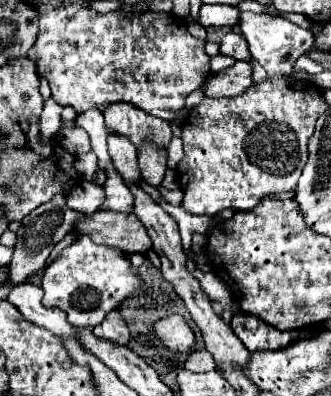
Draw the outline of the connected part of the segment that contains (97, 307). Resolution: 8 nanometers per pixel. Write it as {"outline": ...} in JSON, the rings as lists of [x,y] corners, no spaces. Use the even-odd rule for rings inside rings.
{"outline":[[[79,236],[67,246],[45,268],[41,284],[45,290],[45,306],[67,312],[67,320],[73,326],[97,326],[103,322],[105,314],[113,312],[123,300],[147,292],[143,278],[133,270],[125,252],[111,246],[99,246],[89,236]]]}

